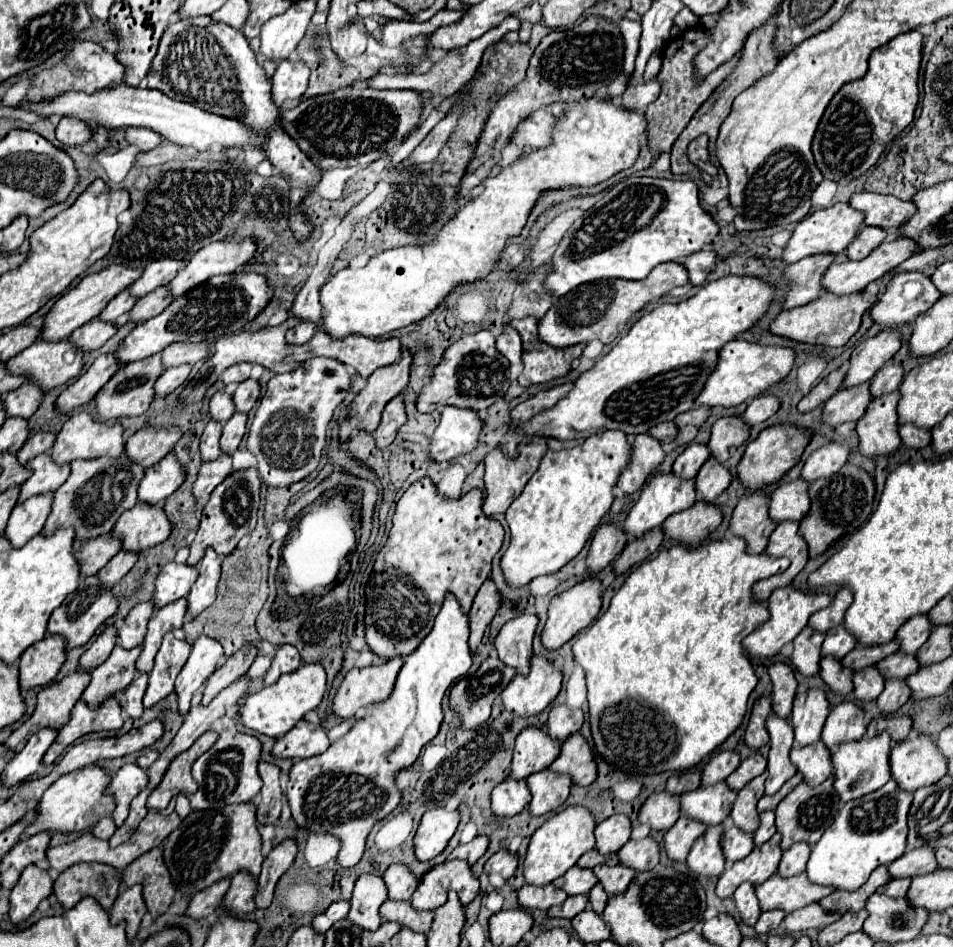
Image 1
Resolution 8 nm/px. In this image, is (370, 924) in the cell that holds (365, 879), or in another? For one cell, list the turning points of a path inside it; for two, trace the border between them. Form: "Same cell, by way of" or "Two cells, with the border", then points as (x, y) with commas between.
Same cell, by way of (373, 909)

